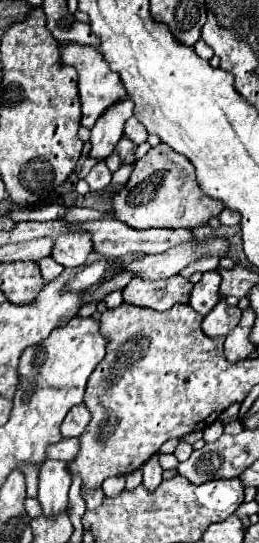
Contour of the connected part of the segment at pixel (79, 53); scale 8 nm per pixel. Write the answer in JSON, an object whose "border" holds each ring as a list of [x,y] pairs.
{"border":[[[69,43],[65,47],[61,47],[61,59],[65,65],[71,65],[77,69],[79,73],[79,101],[81,101],[81,125],[91,129],[93,123],[105,113],[105,109],[117,101],[123,101],[127,97],[125,87],[121,87],[121,79],[115,71],[109,69],[109,65],[105,63],[105,59],[101,59],[101,53],[93,47],[83,47],[77,43]]]}

